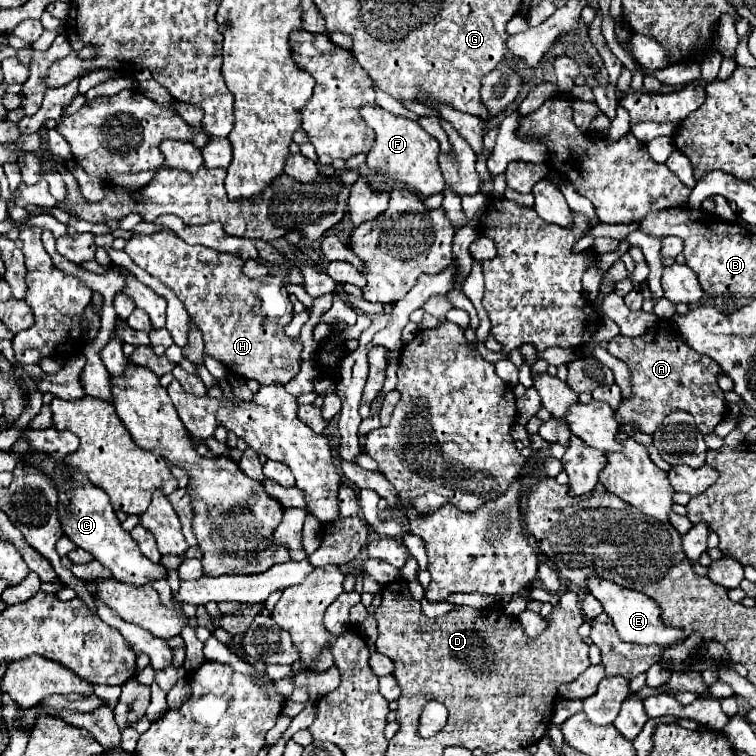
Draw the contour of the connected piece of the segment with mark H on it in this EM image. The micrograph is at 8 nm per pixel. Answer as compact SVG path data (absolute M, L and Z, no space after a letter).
M168 229L152 233L152 235L136 235L132 237L124 251L132 257L132 261L146 269L152 277L166 283L178 299L184 303L192 321L204 335L204 351L224 363L228 371L244 379L256 379L260 385L286 385L292 377L298 375L302 365L302 341L290 339L284 333L284 325L292 319L292 303L288 299L288 291L284 287L284 279L276 275L266 275L260 279L250 279L242 273L244 259L236 253L220 253L206 247L190 247L180 241Z

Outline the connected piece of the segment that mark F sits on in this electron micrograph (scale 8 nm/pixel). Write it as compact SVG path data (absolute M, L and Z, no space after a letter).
M364 105L360 109L360 115L376 133L374 145L368 151L368 159L366 159L368 165L366 177L370 185L376 185L376 189L408 187L414 189L420 197L428 197L444 191L444 177L438 169L440 145L432 135L428 135L416 121L400 115L392 115L378 105Z

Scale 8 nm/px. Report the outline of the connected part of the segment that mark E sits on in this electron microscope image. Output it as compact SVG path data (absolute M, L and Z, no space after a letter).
M594 575L588 577L586 589L602 603L604 611L610 615L612 625L618 631L622 641L640 643L640 645L656 643L656 645L666 645L666 647L672 647L672 645L678 645L684 641L684 635L680 629L670 629L670 627L662 625L658 605L654 605L654 601L650 601L650 597L642 595L640 591L630 591L626 587L616 585L614 581L606 581L606 579L600 579Z

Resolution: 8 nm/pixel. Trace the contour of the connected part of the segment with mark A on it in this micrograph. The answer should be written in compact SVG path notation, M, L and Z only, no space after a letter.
M658 321L640 337L616 335L608 345L608 353L622 359L630 369L632 395L620 401L620 405L614 409L620 425L634 423L636 431L652 435L656 425L660 425L670 411L682 409L694 417L700 433L712 433L714 427L730 413L724 391L716 381L718 375L724 375L720 365L706 355L698 355L686 343L686 339L674 331L674 327L668 329L668 323Z

